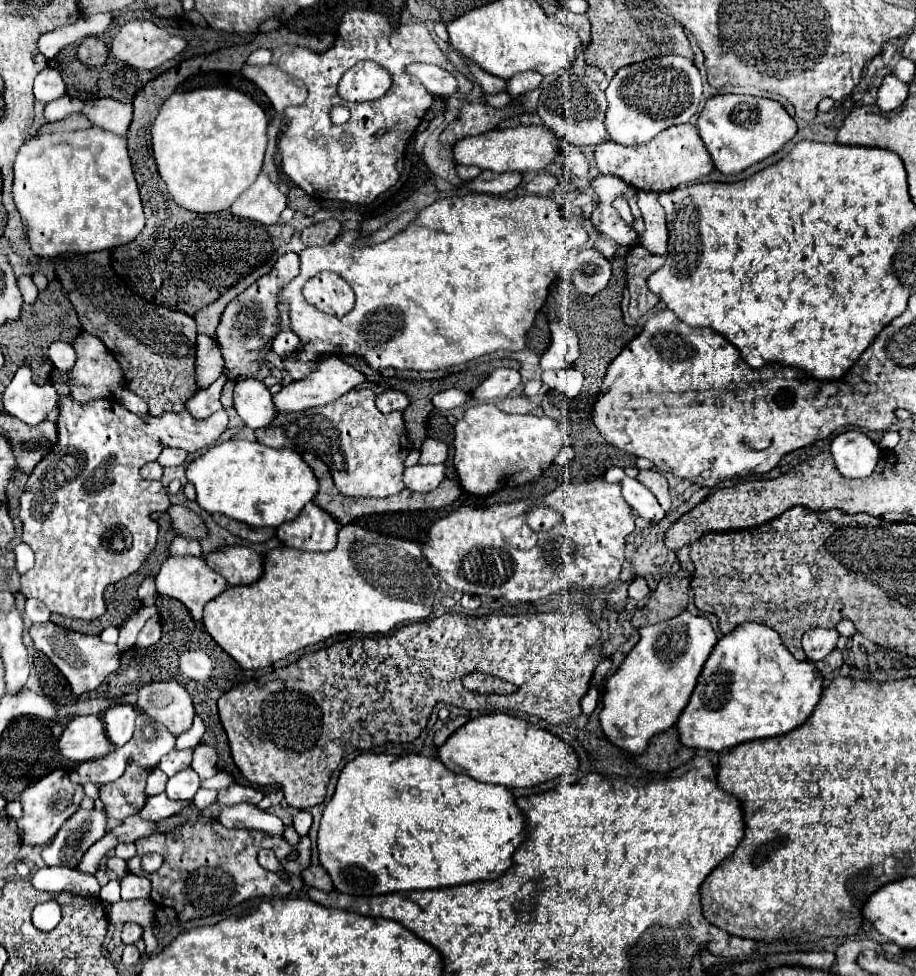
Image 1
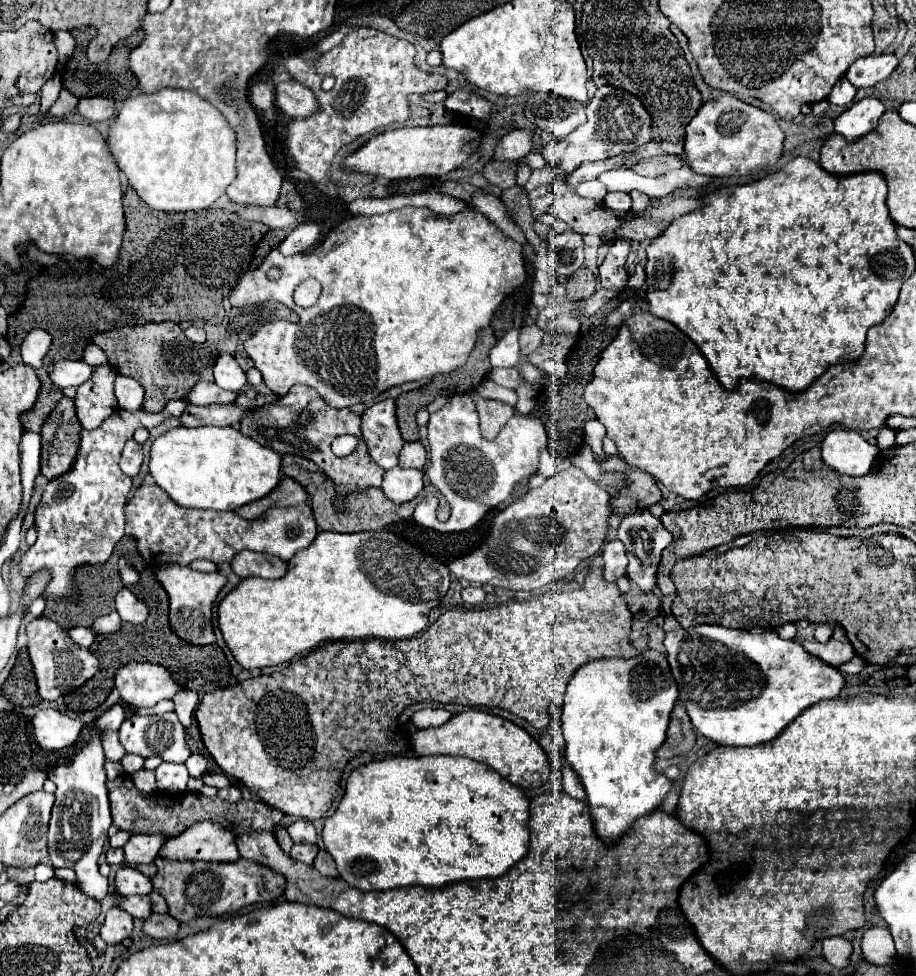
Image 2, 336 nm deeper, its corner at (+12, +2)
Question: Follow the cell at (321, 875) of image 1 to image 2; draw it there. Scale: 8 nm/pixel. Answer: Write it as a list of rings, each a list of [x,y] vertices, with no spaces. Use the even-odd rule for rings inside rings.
[[[319,850],[319,854],[317,854],[317,858],[315,858],[315,864],[313,864],[323,876],[329,876],[329,878],[337,878],[339,876],[339,872],[337,872],[337,868],[335,868],[335,862],[333,862],[333,858],[329,856],[329,852],[327,850]]]

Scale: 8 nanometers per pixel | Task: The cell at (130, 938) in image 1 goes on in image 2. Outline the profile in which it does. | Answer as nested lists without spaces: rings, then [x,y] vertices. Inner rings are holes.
[[[111,908],[107,912],[107,918],[99,930],[99,936],[107,944],[121,944],[125,938],[129,938],[133,932],[133,918],[121,908]]]

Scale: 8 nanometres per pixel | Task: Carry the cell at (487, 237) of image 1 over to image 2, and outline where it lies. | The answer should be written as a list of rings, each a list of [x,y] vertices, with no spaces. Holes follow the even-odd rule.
[[[407,206],[407,208],[401,208],[401,210],[393,210],[393,212],[387,212],[387,214],[379,214],[379,216],[353,216],[353,218],[347,218],[345,222],[341,222],[337,228],[333,228],[329,232],[329,236],[315,248],[307,250],[307,252],[301,252],[301,254],[293,254],[293,256],[283,256],[281,252],[277,250],[271,250],[267,254],[267,258],[263,260],[263,264],[253,270],[249,274],[249,278],[243,278],[235,290],[229,294],[229,300],[231,300],[231,306],[253,306],[253,304],[263,304],[267,300],[275,300],[275,302],[281,302],[283,306],[287,306],[289,310],[293,310],[297,316],[299,316],[299,322],[289,322],[289,320],[271,320],[267,324],[263,324],[249,340],[245,340],[245,352],[249,354],[249,358],[253,360],[255,368],[263,374],[263,382],[265,386],[277,394],[277,396],[285,396],[289,392],[291,386],[295,384],[307,384],[311,388],[315,388],[319,392],[319,396],[331,406],[331,408],[351,408],[355,404],[369,404],[373,402],[381,392],[393,388],[393,386],[399,386],[399,384],[405,384],[405,382],[413,382],[413,380],[423,380],[423,378],[431,378],[431,376],[437,376],[437,374],[449,374],[457,368],[461,368],[473,346],[475,346],[475,340],[477,340],[477,332],[485,326],[489,326],[489,320],[493,316],[493,312],[501,306],[501,302],[505,300],[505,296],[508,296],[519,288],[525,278],[527,278],[527,272],[525,272],[525,264],[523,264],[523,246],[517,244],[515,240],[511,240],[509,236],[505,236],[491,220],[487,220],[487,216],[483,216],[481,212],[473,210],[473,208],[467,208],[463,212],[457,212],[453,216],[439,216],[435,212],[431,212],[429,208],[415,208],[415,206]],[[269,268],[279,268],[281,270],[281,276],[277,278],[277,282],[269,282]],[[307,278],[315,278],[321,282],[321,296],[317,300],[317,304],[313,308],[299,308],[295,302],[293,302],[293,290]]]

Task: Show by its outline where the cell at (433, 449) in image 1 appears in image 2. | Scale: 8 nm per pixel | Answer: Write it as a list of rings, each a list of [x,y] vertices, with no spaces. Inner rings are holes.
[[[407,442],[399,452],[399,466],[401,468],[423,470],[425,462],[427,462],[427,452],[421,442]]]

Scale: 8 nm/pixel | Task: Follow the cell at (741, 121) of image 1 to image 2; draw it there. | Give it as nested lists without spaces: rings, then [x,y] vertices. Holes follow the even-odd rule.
[[[721,96],[719,100],[711,100],[705,102],[703,108],[697,112],[697,116],[691,120],[691,124],[685,128],[687,136],[685,136],[685,154],[687,154],[687,164],[697,172],[697,174],[705,174],[705,176],[747,176],[747,174],[755,174],[767,168],[773,168],[777,164],[777,160],[781,158],[783,152],[783,140],[785,134],[783,130],[777,126],[777,120],[751,104],[745,104],[743,100],[735,98],[735,96]]]

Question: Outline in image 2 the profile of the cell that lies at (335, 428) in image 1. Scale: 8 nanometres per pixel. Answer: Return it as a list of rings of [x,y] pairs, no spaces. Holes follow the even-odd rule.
[[[293,386],[287,396],[279,398],[273,404],[265,404],[261,408],[249,410],[241,418],[241,432],[259,444],[273,448],[279,454],[297,454],[313,460],[335,484],[337,484],[337,500],[343,500],[347,492],[355,490],[365,490],[367,486],[381,486],[383,478],[383,468],[369,460],[365,440],[361,436],[361,418],[353,414],[351,410],[335,410],[321,400],[321,396],[309,388],[309,386]],[[341,434],[351,434],[359,440],[355,452],[351,452],[345,458],[339,458],[331,452],[331,442],[333,438]]]

